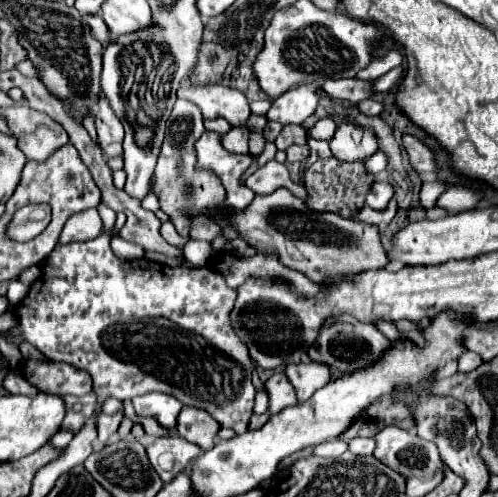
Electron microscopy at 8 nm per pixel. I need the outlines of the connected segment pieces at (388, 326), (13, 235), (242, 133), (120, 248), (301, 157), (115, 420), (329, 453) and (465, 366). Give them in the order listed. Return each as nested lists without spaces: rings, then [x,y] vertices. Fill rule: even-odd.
[[[376,321],[375,327],[377,327],[387,339],[391,339],[391,341],[399,341],[399,339],[401,339],[401,333],[399,333],[397,327],[395,327],[393,323],[389,323],[389,321]]]
[[[27,205],[13,215],[11,225],[7,227],[7,239],[31,241],[41,231],[45,231],[49,219],[51,219],[51,211],[47,205]]]
[[[234,127],[221,137],[221,143],[227,151],[235,154],[248,154],[248,136],[250,131],[247,127]]]
[[[113,237],[111,249],[117,255],[117,259],[141,259],[145,255],[145,249],[143,247],[139,247],[137,243],[125,241],[121,237]]]
[[[291,145],[287,149],[287,163],[295,161],[305,161],[309,157],[309,147],[307,145]]]
[[[119,411],[119,413],[115,413],[115,415],[105,415],[105,413],[101,413],[101,415],[97,417],[97,431],[99,431],[99,443],[101,443],[101,445],[107,445],[107,443],[115,437],[121,419],[123,419],[123,411]]]
[[[333,439],[329,443],[321,443],[313,449],[315,457],[339,457],[347,451],[347,443],[341,439]]]
[[[465,351],[461,357],[459,357],[459,373],[469,373],[473,369],[477,369],[481,365],[481,357],[477,353],[471,353],[471,351]]]

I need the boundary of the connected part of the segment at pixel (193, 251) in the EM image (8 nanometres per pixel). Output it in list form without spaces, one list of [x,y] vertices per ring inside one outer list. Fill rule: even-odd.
[[[191,241],[187,247],[183,247],[183,255],[189,263],[193,263],[197,267],[199,265],[205,267],[213,259],[213,247],[207,241]]]

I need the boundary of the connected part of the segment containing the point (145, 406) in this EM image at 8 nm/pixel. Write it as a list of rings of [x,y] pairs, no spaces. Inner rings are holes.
[[[147,393],[133,399],[133,407],[141,417],[153,417],[161,427],[175,429],[177,415],[181,411],[181,403],[165,393]]]

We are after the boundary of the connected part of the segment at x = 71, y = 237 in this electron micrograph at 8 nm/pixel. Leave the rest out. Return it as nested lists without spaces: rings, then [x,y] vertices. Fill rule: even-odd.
[[[91,208],[77,215],[77,223],[75,217],[71,217],[61,235],[59,235],[59,245],[67,245],[73,241],[87,241],[97,237],[103,231],[103,222],[100,218],[97,208]]]

